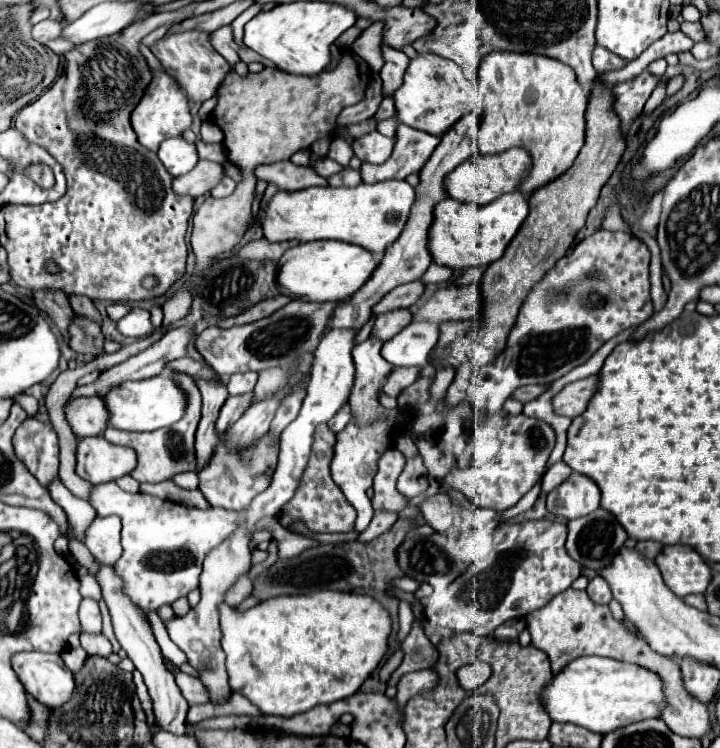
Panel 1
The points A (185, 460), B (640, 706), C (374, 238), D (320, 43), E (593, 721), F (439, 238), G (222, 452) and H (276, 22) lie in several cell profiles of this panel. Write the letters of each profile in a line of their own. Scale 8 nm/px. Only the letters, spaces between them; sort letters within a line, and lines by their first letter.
A
B E
C
D H
F
G

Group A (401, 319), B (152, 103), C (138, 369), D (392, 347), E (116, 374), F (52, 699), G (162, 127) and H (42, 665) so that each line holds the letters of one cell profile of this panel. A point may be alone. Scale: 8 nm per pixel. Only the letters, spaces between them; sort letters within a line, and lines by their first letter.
A
B G
C E
D
F H

